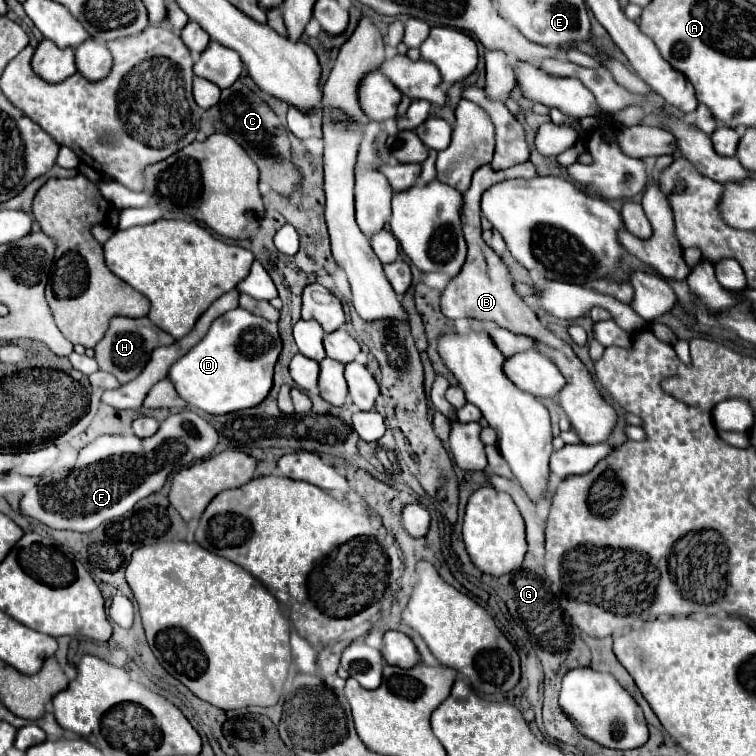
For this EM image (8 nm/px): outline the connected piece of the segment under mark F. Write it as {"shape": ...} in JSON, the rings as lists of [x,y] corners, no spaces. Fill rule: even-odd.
{"shape":[[[194,411],[170,415],[162,421],[158,433],[148,439],[136,435],[104,435],[86,445],[74,467],[64,469],[62,477],[42,477],[36,487],[24,493],[20,511],[52,529],[90,533],[100,525],[126,519],[140,499],[162,489],[172,471],[208,457],[216,445],[216,429]]]}

